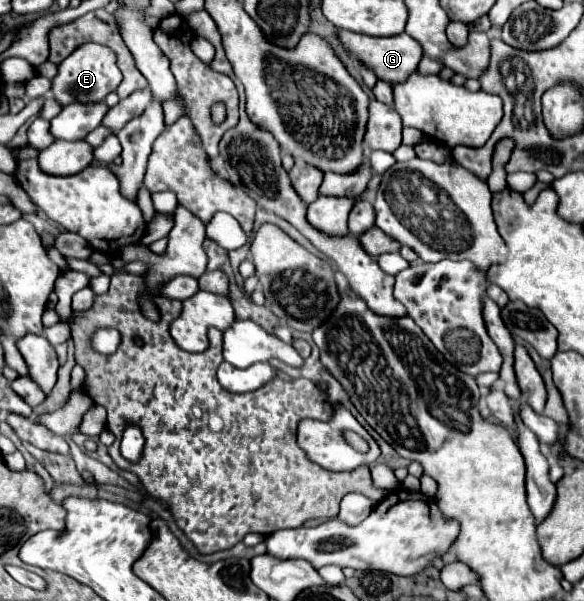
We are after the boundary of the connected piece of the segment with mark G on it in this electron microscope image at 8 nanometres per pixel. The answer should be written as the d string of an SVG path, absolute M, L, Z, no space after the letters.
M337 30L337 38L339 42L345 46L345 50L349 52L349 56L365 66L369 66L375 76L387 84L399 84L403 80L407 80L407 76L411 72L415 72L423 52L421 46L407 34L399 34L399 36L389 36L389 38L375 38L375 36L365 36L365 34L355 34L349 30Z

